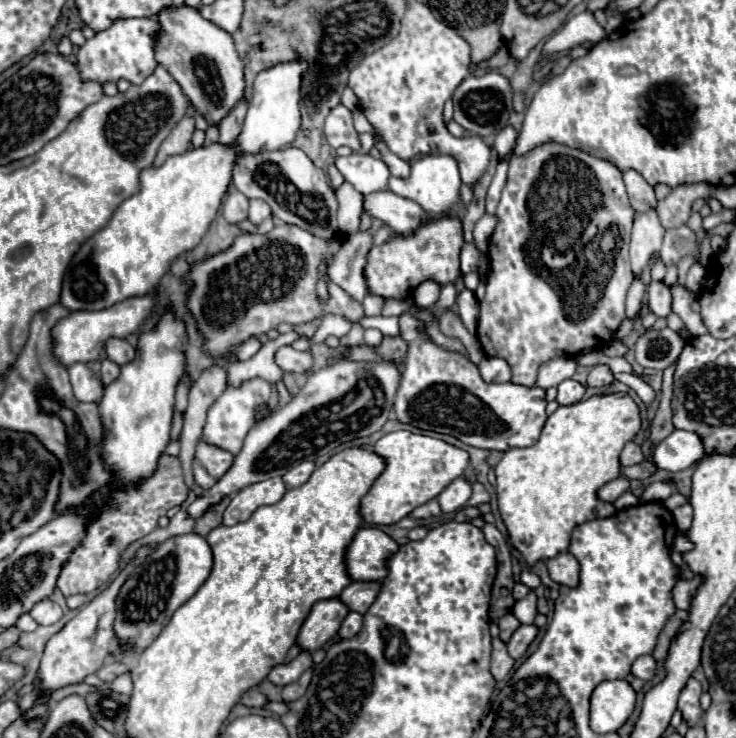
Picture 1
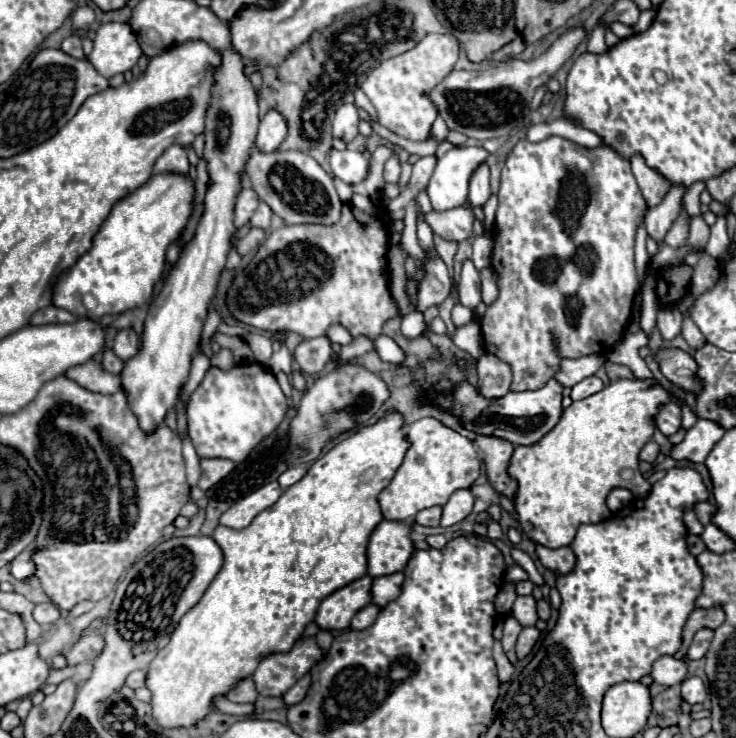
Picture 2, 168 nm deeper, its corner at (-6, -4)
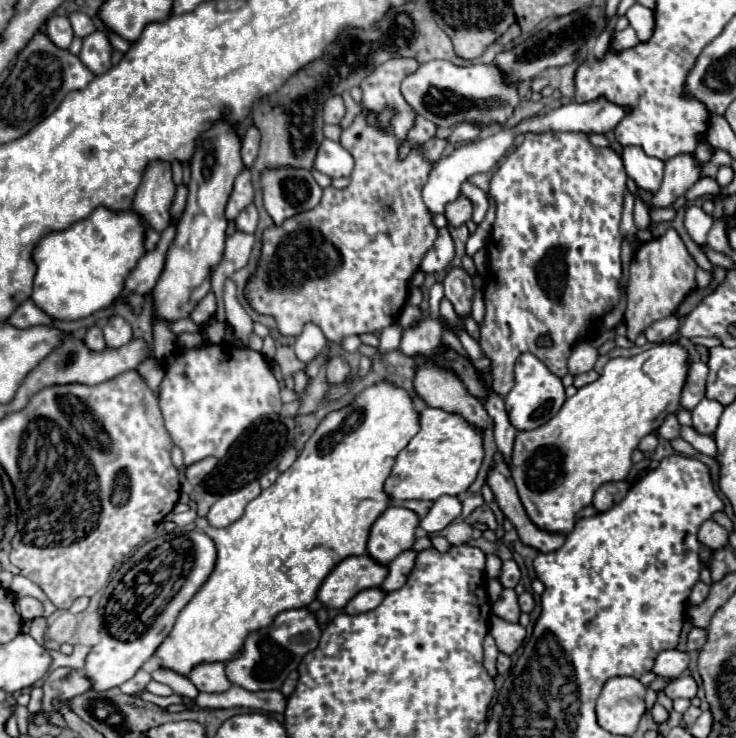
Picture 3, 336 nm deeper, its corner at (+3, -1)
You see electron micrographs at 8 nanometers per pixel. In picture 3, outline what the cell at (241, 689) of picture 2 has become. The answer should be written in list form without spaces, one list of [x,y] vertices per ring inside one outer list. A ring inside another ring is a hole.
[[[201,663],[199,667],[193,667],[187,677],[199,691],[205,693],[223,693],[231,687],[225,675],[225,663]]]

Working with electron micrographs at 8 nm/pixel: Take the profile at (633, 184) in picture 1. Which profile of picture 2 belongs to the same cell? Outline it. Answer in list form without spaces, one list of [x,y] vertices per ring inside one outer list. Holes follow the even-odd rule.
[[[632,156],[630,158],[632,164],[632,174],[640,186],[640,192],[648,204],[648,208],[658,206],[662,202],[662,198],[666,196],[666,192],[670,190],[670,182],[664,180],[656,170],[648,168],[642,156]]]

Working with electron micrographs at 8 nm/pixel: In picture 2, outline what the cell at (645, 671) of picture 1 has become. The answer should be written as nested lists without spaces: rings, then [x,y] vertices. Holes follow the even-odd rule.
[[[660,656],[652,666],[652,680],[662,686],[674,686],[680,684],[686,678],[688,670],[682,660],[676,660],[674,656]]]

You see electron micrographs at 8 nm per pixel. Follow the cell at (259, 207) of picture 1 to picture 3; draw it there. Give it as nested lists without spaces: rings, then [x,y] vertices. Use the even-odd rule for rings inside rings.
[[[253,203],[237,215],[235,227],[237,227],[237,231],[243,231],[243,233],[255,233],[255,229],[257,229],[257,209],[255,209]]]

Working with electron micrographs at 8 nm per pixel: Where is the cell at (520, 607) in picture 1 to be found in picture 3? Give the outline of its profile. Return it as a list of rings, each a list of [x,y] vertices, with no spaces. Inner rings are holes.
[[[503,589],[499,599],[493,603],[493,613],[505,621],[517,623],[519,621],[519,603],[517,603],[517,595],[513,589]]]

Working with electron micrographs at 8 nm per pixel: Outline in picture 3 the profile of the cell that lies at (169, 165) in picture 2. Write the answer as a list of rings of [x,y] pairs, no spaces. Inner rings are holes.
[[[153,161],[143,175],[143,181],[133,199],[133,213],[137,213],[145,223],[163,231],[171,223],[169,207],[175,197],[175,183],[171,179],[171,165],[163,161]]]

